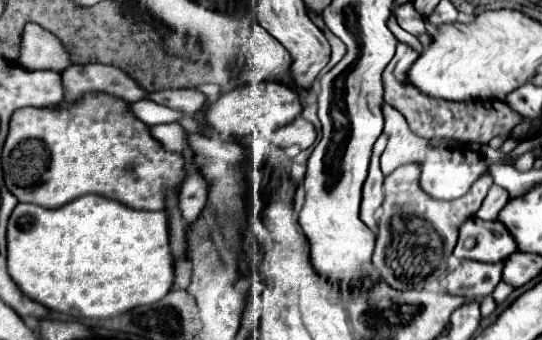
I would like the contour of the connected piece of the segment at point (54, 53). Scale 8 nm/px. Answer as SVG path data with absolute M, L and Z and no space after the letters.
M26 24L22 34L22 66L28 70L64 72L70 66L70 52L58 36L38 24Z

